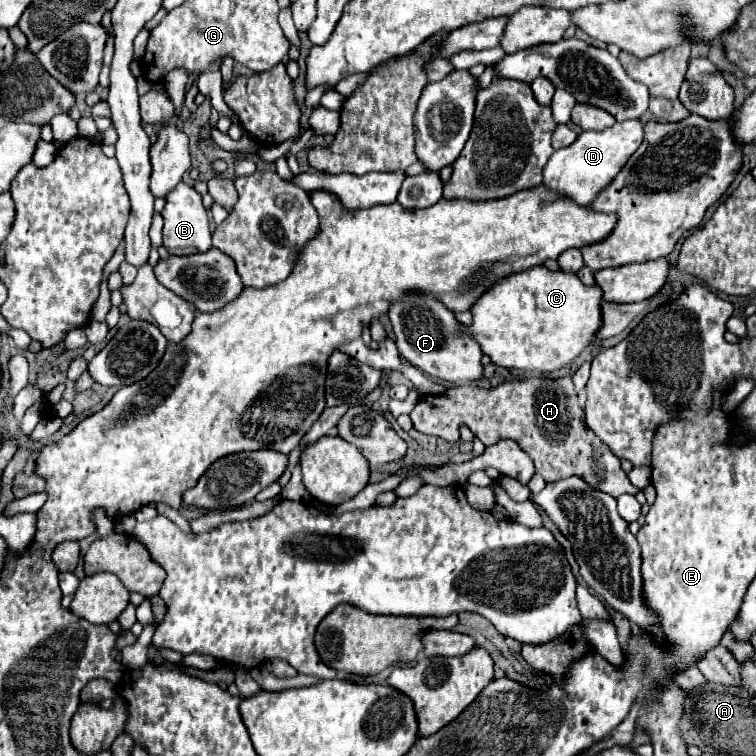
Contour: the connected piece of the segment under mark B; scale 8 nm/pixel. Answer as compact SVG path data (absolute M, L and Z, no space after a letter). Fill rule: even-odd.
M178 183L166 197L166 207L162 209L164 217L164 247L170 255L188 255L190 251L208 251L210 243L210 225L208 215L202 205L202 197L196 193L194 187L186 183Z

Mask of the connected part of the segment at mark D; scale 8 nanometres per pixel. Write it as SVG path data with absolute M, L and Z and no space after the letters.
M636 119L616 123L614 127L604 131L584 131L570 147L552 153L544 167L544 185L562 195L574 197L578 205L592 203L600 195L600 191L604 191L614 181L614 177L626 165L628 157L640 147L640 143L644 141L642 129L644 125Z

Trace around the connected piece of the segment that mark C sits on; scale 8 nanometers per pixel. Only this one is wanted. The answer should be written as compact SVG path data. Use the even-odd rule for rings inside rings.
M538 265L520 273L512 273L488 287L482 297L470 307L472 323L464 325L460 331L476 339L482 353L488 355L490 361L498 367L550 373L570 365L590 345L596 329L600 327L600 301L602 293L598 285L586 287L572 273L550 271L544 265Z

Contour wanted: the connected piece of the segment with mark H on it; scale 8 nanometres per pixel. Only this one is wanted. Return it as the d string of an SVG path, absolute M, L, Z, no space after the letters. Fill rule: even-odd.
M570 375L560 379L514 379L492 389L484 389L474 383L458 383L444 395L420 397L410 413L410 419L416 431L442 437L448 443L456 443L460 439L462 425L466 425L486 447L502 439L512 439L532 457L536 473L540 473L546 481L558 481L576 475L590 487L612 497L636 493L634 485L620 469L618 457L586 425L584 409L578 405Z

